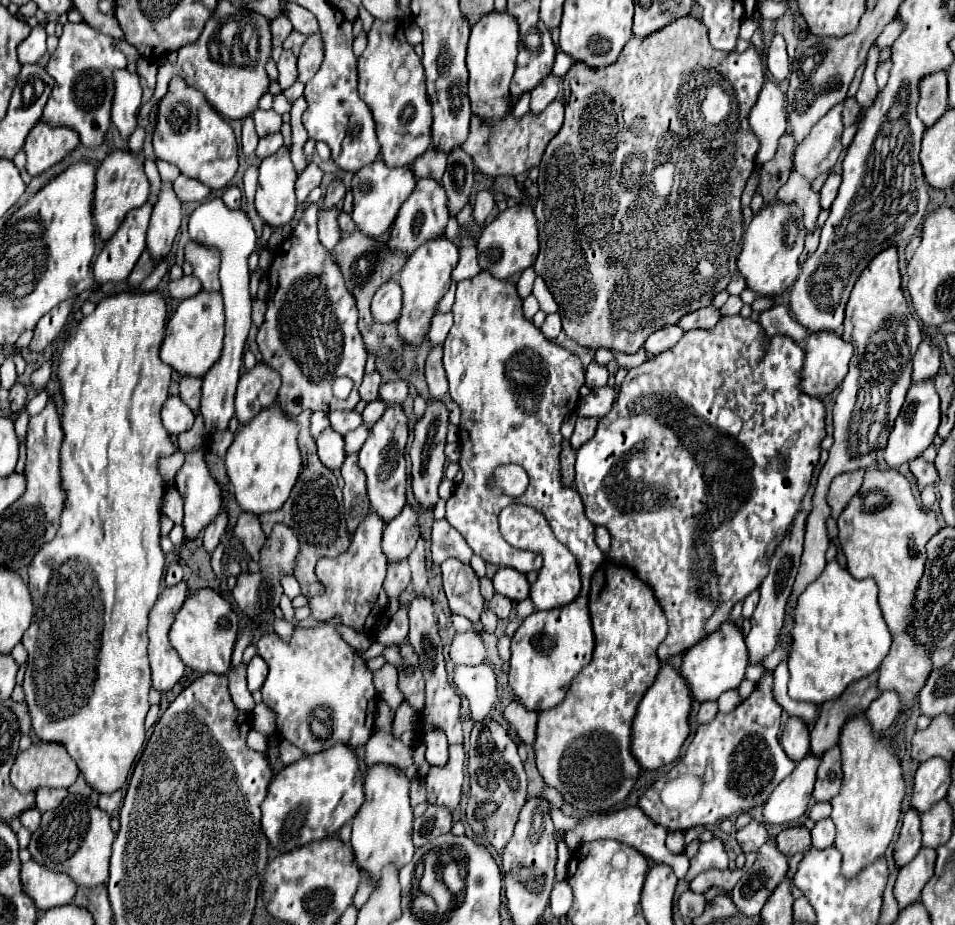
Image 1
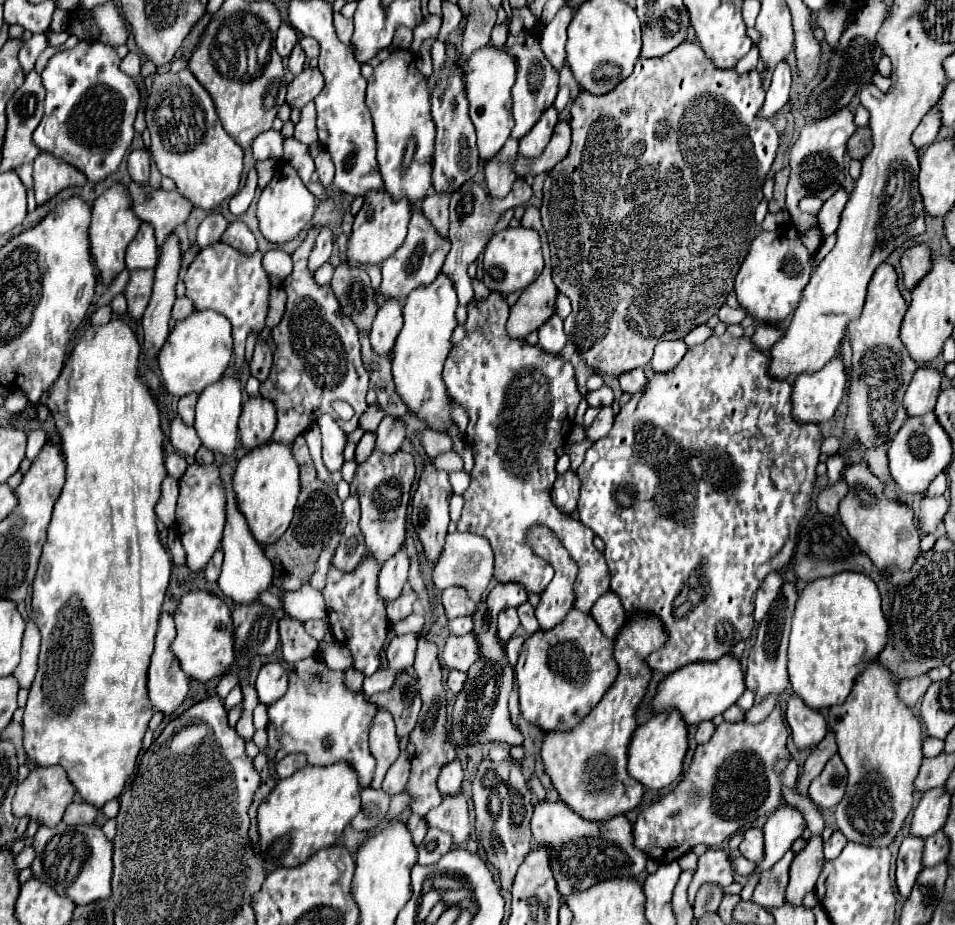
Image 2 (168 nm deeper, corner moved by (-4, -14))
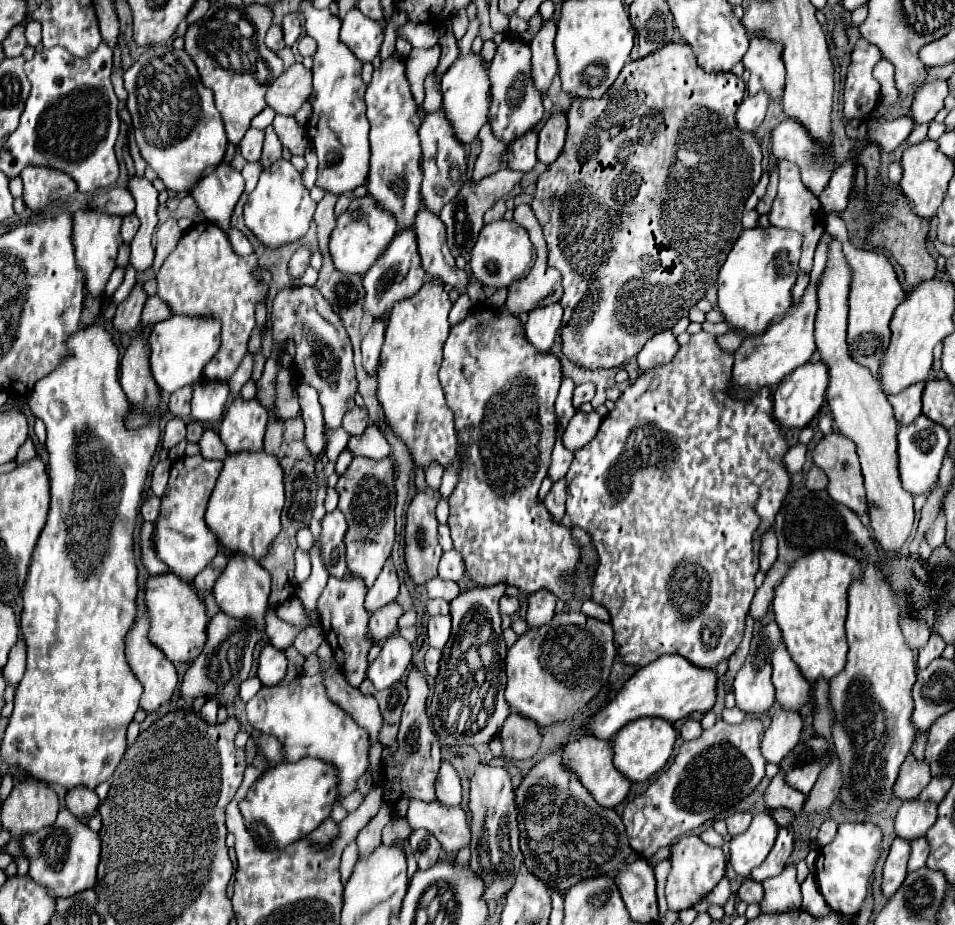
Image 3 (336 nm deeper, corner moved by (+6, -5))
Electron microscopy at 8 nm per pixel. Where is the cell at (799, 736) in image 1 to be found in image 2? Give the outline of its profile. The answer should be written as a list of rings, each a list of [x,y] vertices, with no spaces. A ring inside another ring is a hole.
[[[793,695],[787,703],[785,711],[787,723],[793,731],[793,741],[799,751],[803,749],[813,749],[819,745],[827,733],[827,723],[821,717],[819,711],[809,709],[797,695]]]

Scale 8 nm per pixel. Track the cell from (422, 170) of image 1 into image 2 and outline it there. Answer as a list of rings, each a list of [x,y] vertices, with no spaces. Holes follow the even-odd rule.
[[[429,191],[423,201],[419,203],[419,209],[429,215],[433,227],[441,233],[447,235],[447,223],[449,223],[449,193],[447,191]]]

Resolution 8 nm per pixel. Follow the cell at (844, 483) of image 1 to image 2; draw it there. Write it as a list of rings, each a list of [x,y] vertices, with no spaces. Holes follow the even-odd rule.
[[[843,479],[839,483],[835,483],[833,487],[825,487],[821,493],[819,493],[819,499],[817,499],[817,507],[821,513],[833,517],[837,515],[839,511],[839,501],[847,495],[849,491],[849,485],[843,483]]]

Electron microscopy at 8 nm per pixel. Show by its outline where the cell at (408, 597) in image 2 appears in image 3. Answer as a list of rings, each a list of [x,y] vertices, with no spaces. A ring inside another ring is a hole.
[[[391,602],[389,606],[377,610],[377,614],[371,614],[369,620],[369,640],[373,644],[379,644],[381,640],[389,638],[397,632],[397,620],[403,614],[403,608],[397,602]]]

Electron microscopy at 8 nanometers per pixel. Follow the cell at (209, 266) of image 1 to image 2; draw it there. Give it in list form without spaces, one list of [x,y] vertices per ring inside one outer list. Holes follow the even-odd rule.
[[[213,243],[213,247],[201,249],[193,263],[187,269],[185,285],[187,297],[195,303],[195,309],[213,309],[225,315],[233,325],[233,353],[237,357],[237,367],[243,363],[245,353],[245,339],[251,331],[259,333],[265,327],[267,317],[267,299],[269,299],[269,277],[263,269],[263,253],[255,251],[245,255],[225,243]]]

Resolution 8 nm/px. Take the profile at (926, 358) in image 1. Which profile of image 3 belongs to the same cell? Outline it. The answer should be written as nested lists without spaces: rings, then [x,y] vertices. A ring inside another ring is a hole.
[[[923,382],[905,388],[901,394],[889,396],[897,424],[909,426],[921,414],[921,392],[923,392]]]

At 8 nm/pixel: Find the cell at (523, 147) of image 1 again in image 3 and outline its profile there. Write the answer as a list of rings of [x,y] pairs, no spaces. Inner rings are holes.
[[[551,114],[545,126],[539,132],[539,148],[537,156],[543,164],[553,164],[563,150],[563,142],[567,136],[567,118],[565,114]]]

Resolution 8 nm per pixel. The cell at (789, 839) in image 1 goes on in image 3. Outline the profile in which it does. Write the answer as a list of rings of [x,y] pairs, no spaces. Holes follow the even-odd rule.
[[[771,808],[771,810],[769,810],[769,814],[771,814],[771,818],[775,820],[775,824],[777,824],[777,826],[789,826],[789,824],[793,822],[793,818],[795,818],[795,816],[793,816],[793,812],[789,812],[789,810],[785,810],[785,808],[783,808],[783,810]]]

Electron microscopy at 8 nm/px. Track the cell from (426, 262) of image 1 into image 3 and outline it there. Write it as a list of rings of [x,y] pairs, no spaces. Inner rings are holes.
[[[425,282],[425,286],[409,302],[397,302],[387,318],[385,344],[377,370],[377,400],[383,408],[385,422],[393,434],[405,442],[413,464],[423,470],[427,470],[431,462],[439,462],[447,468],[457,456],[453,412],[447,406],[439,384],[443,346],[451,328],[447,320],[449,310],[451,302],[447,292],[435,282]]]

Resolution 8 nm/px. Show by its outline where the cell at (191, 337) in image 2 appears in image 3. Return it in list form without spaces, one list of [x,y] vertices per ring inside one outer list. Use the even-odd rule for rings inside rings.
[[[171,316],[169,320],[157,322],[149,334],[149,366],[159,388],[165,392],[175,392],[183,386],[195,384],[201,380],[201,370],[205,362],[217,352],[217,334],[221,326],[217,322],[205,322],[205,318],[189,316]]]

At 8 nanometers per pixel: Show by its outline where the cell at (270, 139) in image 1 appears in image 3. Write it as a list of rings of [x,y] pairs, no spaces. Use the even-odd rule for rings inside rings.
[[[257,162],[255,164],[245,164],[241,174],[245,178],[245,192],[249,194],[257,186],[257,180],[259,180],[259,174],[261,174],[261,166]]]

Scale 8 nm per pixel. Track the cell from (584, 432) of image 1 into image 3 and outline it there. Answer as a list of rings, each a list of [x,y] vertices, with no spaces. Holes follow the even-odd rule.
[[[557,438],[555,442],[555,448],[553,448],[553,458],[551,458],[551,466],[549,466],[549,472],[547,476],[551,478],[551,482],[557,482],[559,478],[563,478],[571,466],[571,460],[573,460],[573,454],[569,450],[565,450],[561,438]]]

